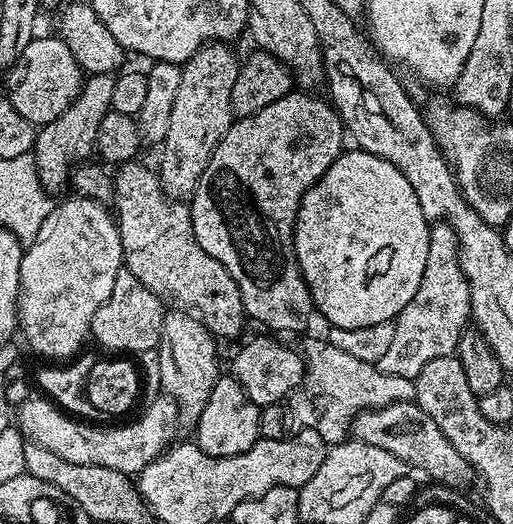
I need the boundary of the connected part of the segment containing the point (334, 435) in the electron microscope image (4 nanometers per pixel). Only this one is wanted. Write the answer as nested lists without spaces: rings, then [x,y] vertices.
[[[322,338],[319,339],[311,339],[301,347],[301,354],[305,360],[303,382],[289,396],[290,418],[294,422],[296,419],[300,428],[315,431],[327,444],[334,445],[348,438],[349,424],[360,411],[366,411],[369,407],[410,403],[416,398],[416,380],[385,373],[376,364],[360,361],[358,357],[344,353],[341,349],[328,345]]]

